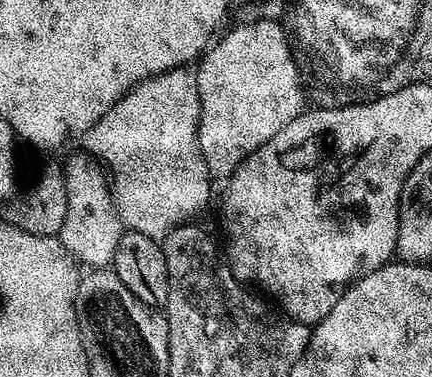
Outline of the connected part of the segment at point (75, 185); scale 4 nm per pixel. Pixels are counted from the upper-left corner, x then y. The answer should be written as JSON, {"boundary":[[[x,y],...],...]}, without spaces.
{"boundary":[[[82,153],[72,158],[69,163],[67,161],[64,173],[68,192],[68,210],[58,240],[79,264],[84,263],[90,269],[107,268],[113,262],[120,237],[124,234],[122,222],[115,212],[109,180],[101,166]]]}

